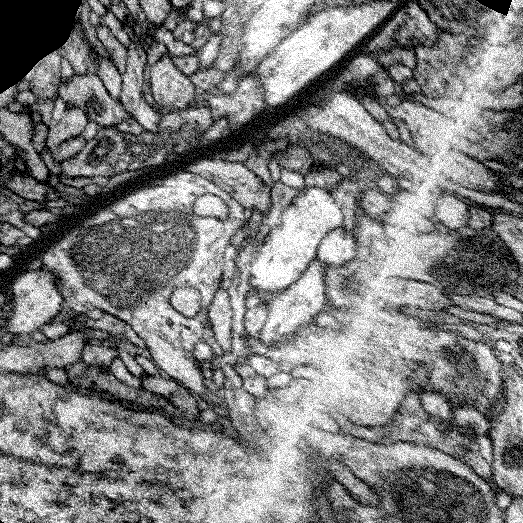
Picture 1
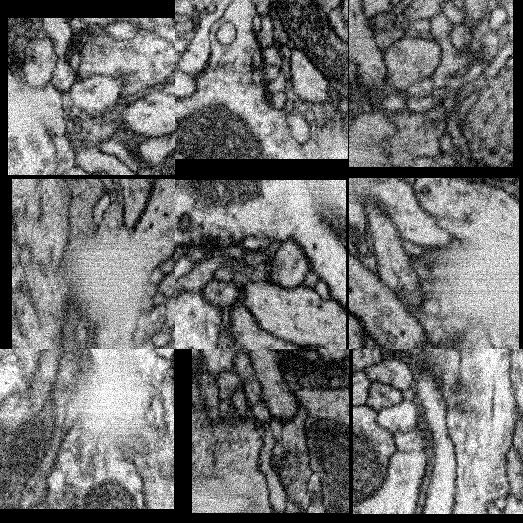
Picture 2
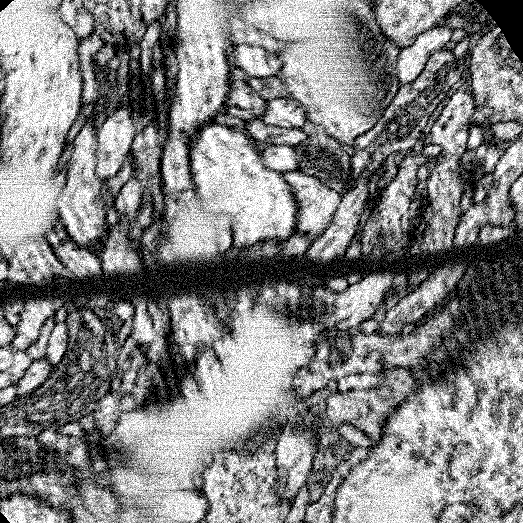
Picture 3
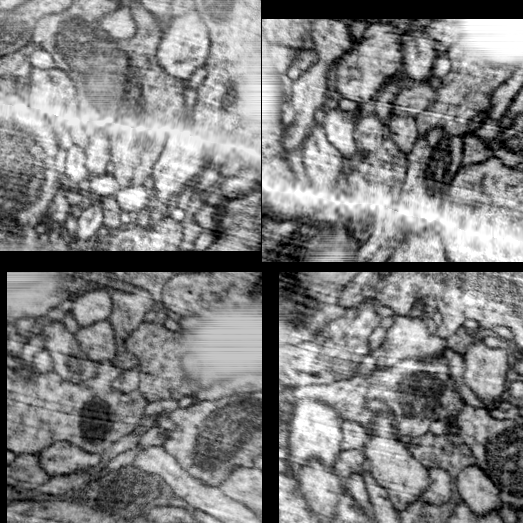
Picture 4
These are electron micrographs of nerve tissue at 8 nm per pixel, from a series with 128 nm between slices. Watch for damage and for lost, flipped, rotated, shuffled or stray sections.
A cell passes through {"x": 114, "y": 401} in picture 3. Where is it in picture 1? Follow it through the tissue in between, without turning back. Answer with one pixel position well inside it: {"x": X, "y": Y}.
{"x": 18, "y": 183}

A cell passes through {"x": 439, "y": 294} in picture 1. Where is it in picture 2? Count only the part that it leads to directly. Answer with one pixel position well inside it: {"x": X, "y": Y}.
{"x": 282, "y": 405}

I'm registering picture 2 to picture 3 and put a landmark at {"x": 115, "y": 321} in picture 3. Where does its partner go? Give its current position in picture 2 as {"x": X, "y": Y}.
{"x": 302, "y": 74}

